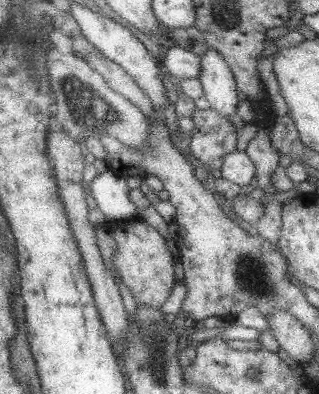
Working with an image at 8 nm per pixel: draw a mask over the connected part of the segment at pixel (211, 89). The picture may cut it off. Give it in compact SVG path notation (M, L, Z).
M207 48L199 56L199 71L196 77L201 83L203 96L209 107L227 118L236 113L238 101L243 97L236 89L233 74L217 51Z

